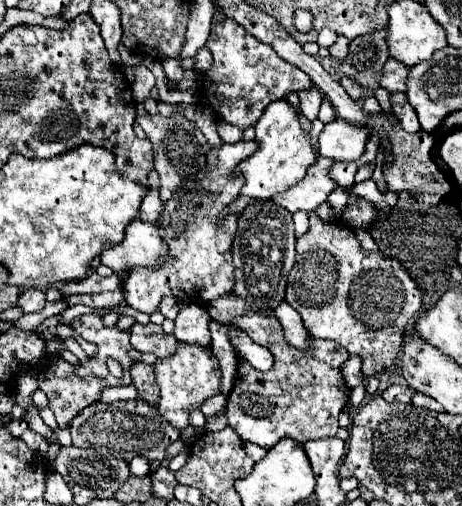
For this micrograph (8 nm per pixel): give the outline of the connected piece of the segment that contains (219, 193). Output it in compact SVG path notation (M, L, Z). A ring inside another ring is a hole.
M240 140L236 144L222 144L220 148L206 148L206 166L200 172L198 180L182 184L178 192L164 204L158 224L160 236L166 240L168 258L162 260L158 268L134 268L124 278L124 300L128 306L152 314L156 312L160 298L176 296L182 302L200 302L208 304L222 294L230 292L234 284L234 264L230 246L236 234L238 214L228 214L218 218L226 204L232 204L238 198L238 192L244 186L244 176L236 172L236 166L252 156L258 150L256 140ZM200 296L200 298L190 298Z

